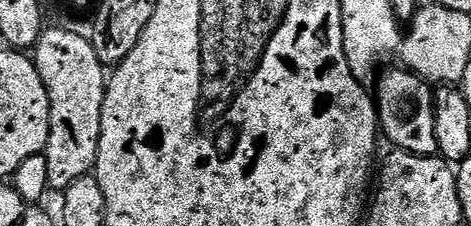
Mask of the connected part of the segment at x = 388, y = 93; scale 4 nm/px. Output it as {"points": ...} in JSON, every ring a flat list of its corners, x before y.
{"points":[[391,71,379,83,377,110,379,126,384,136,391,135,394,146,400,151,414,155,438,156,436,92,431,92,432,84,427,79,416,76,411,71]]}

